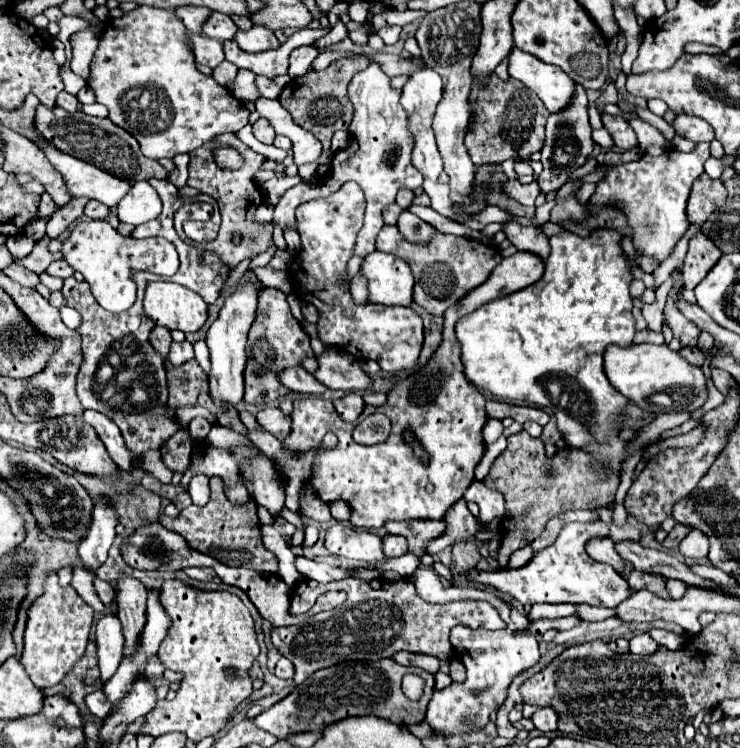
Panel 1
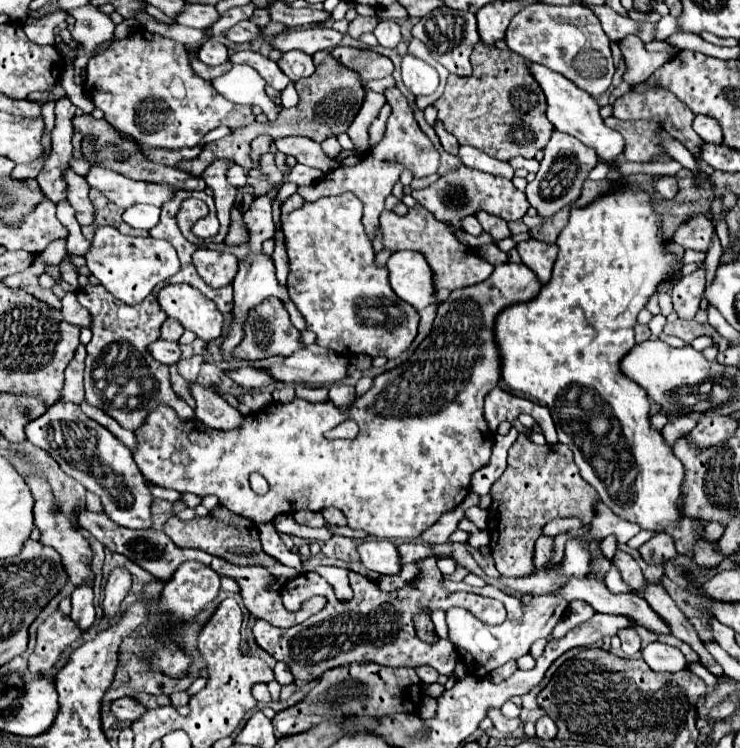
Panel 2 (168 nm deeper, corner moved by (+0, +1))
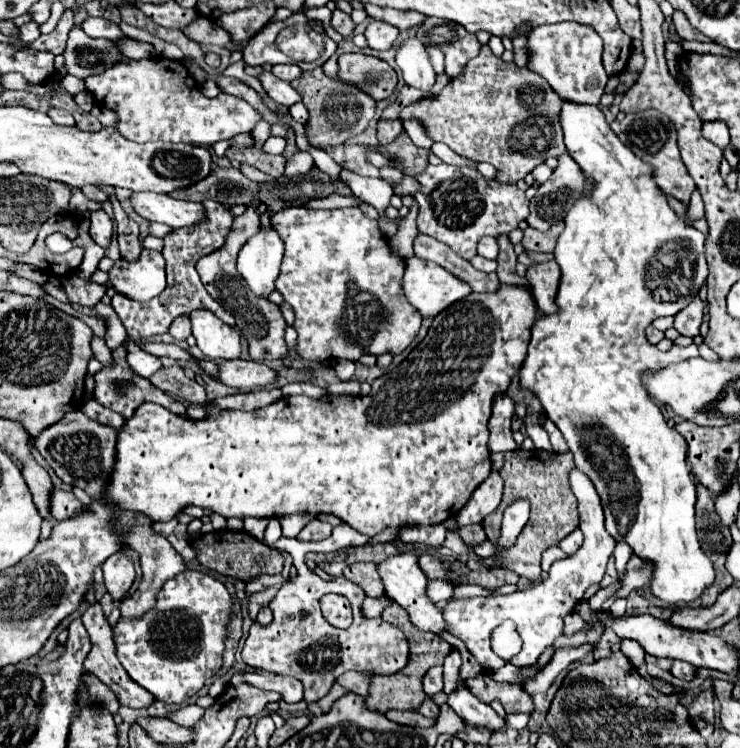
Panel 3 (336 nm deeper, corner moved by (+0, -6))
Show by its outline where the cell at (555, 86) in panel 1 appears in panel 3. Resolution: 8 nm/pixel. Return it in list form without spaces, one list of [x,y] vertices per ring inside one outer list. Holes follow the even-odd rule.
[[[564,102],[562,106],[562,128],[564,128],[564,142],[566,148],[570,152],[570,156],[576,160],[576,164],[580,166],[580,170],[584,172],[584,176],[588,180],[592,180],[592,188],[584,190],[580,200],[572,206],[572,210],[568,212],[568,216],[564,218],[564,232],[558,238],[554,256],[556,262],[562,270],[562,280],[560,280],[560,288],[558,288],[558,312],[552,316],[542,316],[536,320],[536,324],[532,326],[532,340],[528,346],[528,356],[520,368],[520,382],[522,388],[530,390],[532,394],[536,394],[542,402],[542,408],[546,410],[548,418],[558,426],[558,430],[562,432],[562,436],[566,438],[570,452],[574,454],[574,462],[576,468],[582,470],[596,486],[600,498],[602,498],[602,506],[604,506],[604,518],[606,518],[606,530],[614,540],[622,540],[626,542],[634,554],[652,564],[652,578],[650,578],[650,592],[664,600],[666,606],[670,608],[680,608],[680,606],[688,606],[694,600],[698,600],[704,590],[714,582],[714,566],[712,560],[704,556],[698,536],[696,536],[696,528],[694,528],[694,504],[696,504],[696,484],[694,478],[690,476],[690,470],[686,466],[686,440],[674,430],[668,428],[662,410],[658,408],[658,404],[654,404],[654,400],[648,396],[642,376],[644,372],[652,370],[658,372],[662,368],[666,368],[672,362],[682,362],[686,358],[694,358],[698,356],[698,350],[670,350],[670,352],[660,352],[656,350],[656,346],[648,344],[644,330],[648,324],[652,324],[656,318],[664,318],[664,316],[676,316],[682,308],[686,308],[686,304],[690,304],[690,300],[694,300],[694,296],[698,296],[700,288],[704,286],[706,278],[708,278],[708,266],[706,266],[706,258],[704,258],[704,234],[698,232],[696,228],[688,226],[684,222],[684,218],[676,216],[676,212],[670,208],[668,198],[664,196],[664,192],[654,184],[654,168],[650,168],[650,164],[642,162],[630,148],[626,148],[620,138],[612,132],[612,128],[608,126],[602,110],[598,106],[584,106],[584,104],[568,104]]]

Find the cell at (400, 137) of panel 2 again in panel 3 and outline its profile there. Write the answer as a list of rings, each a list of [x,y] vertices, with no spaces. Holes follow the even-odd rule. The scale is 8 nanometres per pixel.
[[[386,120],[382,126],[378,126],[378,132],[376,132],[378,142],[382,146],[394,142],[400,134],[402,134],[402,120]]]

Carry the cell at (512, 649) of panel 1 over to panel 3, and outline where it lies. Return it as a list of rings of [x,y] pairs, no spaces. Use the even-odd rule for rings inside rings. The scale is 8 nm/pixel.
[[[578,468],[570,470],[570,488],[578,500],[578,512],[580,512],[580,530],[584,532],[584,544],[576,554],[572,554],[566,560],[556,560],[550,568],[550,574],[540,584],[514,592],[514,594],[498,594],[490,598],[458,598],[450,600],[444,608],[444,618],[448,624],[448,630],[458,636],[466,648],[476,656],[476,660],[486,670],[498,670],[506,662],[492,654],[490,650],[490,634],[492,630],[502,624],[504,620],[512,620],[518,626],[518,634],[524,642],[522,650],[512,658],[514,666],[532,666],[540,658],[546,646],[550,646],[558,636],[562,636],[564,628],[564,612],[572,612],[572,606],[578,604],[578,600],[584,596],[586,588],[590,584],[600,584],[606,572],[606,562],[612,556],[614,550],[614,538],[604,530],[604,514],[600,506],[600,496],[590,482],[590,478],[580,472]]]

